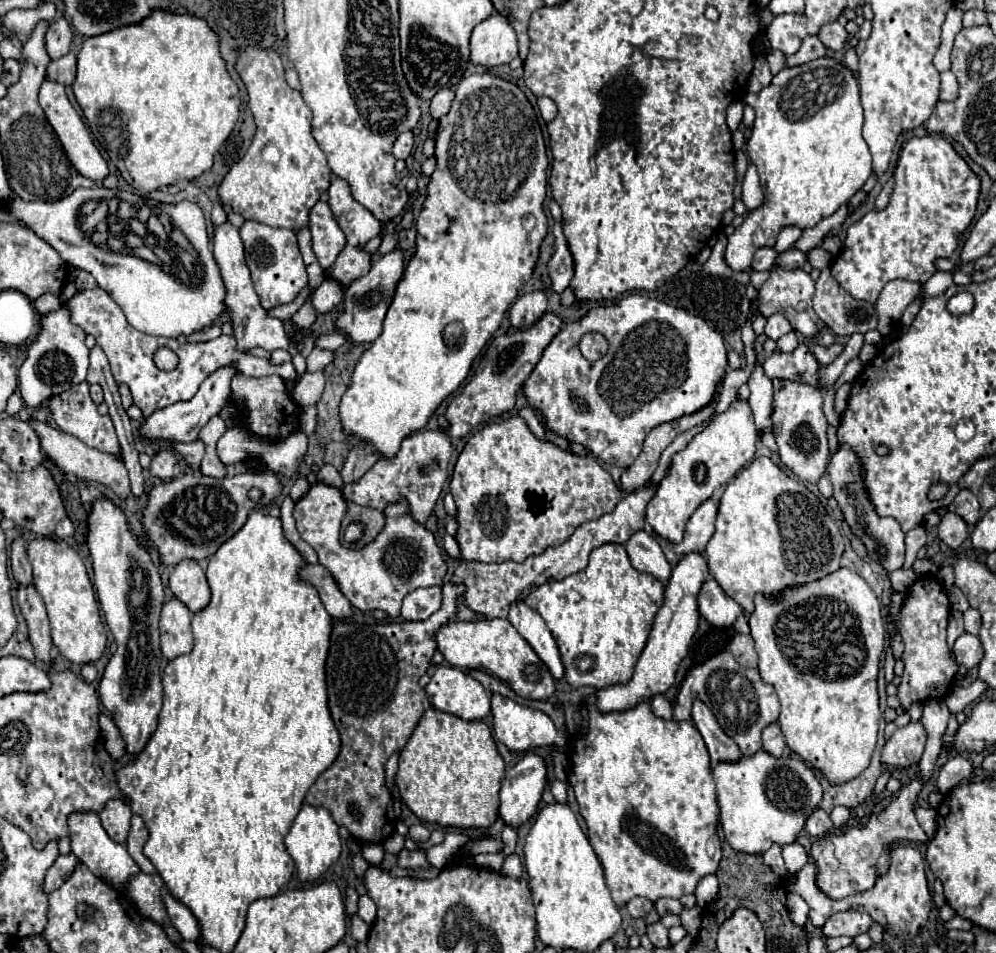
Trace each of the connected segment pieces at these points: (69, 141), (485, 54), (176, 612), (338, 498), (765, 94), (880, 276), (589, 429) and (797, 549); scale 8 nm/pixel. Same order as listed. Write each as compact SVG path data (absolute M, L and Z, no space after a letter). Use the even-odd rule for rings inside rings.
M44 81L42 87L40 87L40 107L44 109L46 113L46 119L48 123L52 125L52 129L56 131L58 139L62 141L62 147L70 159L70 163L76 167L76 171L96 183L100 183L106 175L108 175L108 165L106 161L102 159L100 151L94 147L92 139L90 139L90 133L82 121L82 117L76 113L76 109L70 105L68 97L66 97L66 91L64 91L64 85L60 83L52 83L52 81Z
M494 13L474 27L470 39L470 61L476 67L508 65L518 55L516 33L510 23Z
M170 599L160 615L160 643L162 655L166 659L176 659L192 651L192 631L190 631L192 613L190 609L178 601Z
M322 483L312 485L310 491L294 505L294 519L300 537L310 547L314 547L318 553L318 563L332 573L342 595L350 601L352 607L360 611L382 609L390 617L398 617L406 593L416 587L442 585L446 575L446 561L436 545L434 535L424 525L412 521L406 503L394 503L386 507L384 531L376 537L374 543L362 549L346 549L340 545L340 523L344 513L346 501L342 499L342 493Z
M820 57L800 67L784 67L778 75L774 75L772 83L766 89L762 89L758 95L748 97L748 103L755 111L755 119L746 149L750 161L758 167L764 189L764 203L758 209L750 211L746 221L728 237L726 263L734 271L748 269L752 255L760 247L774 247L776 237L784 227L792 225L798 229L812 229L824 217L830 217L866 183L872 173L872 157L862 137L858 79L834 59Z
M940 135L910 137L902 143L900 159L894 169L898 191L890 195L890 203L882 211L868 211L860 221L850 225L840 257L830 267L834 279L844 291L858 301L876 303L888 281L906 279L926 283L934 275L936 259L950 257L960 235L972 223L980 193L980 179L954 151L950 141ZM918 171L930 171L930 181L912 191L902 191L902 179L914 179Z
M630 293L620 303L592 309L584 319L566 325L544 349L538 365L524 383L524 395L530 407L540 409L546 415L548 429L560 437L566 437L568 441L582 443L594 457L602 459L604 463L626 469L642 451L644 437L650 433L650 429L680 419L682 415L692 415L694 411L700 411L714 401L716 385L726 375L726 355L728 351L724 339L714 329L710 329L704 319L688 315L684 309L670 307L657 298ZM586 333L602 333L608 339L606 357L600 357L598 361L584 359L578 343ZM628 351L632 351L634 357L630 365Z
M768 457L754 459L744 467L726 487L718 503L716 533L706 545L706 559L710 573L718 585L730 595L744 611L750 615L754 611L754 595L766 595L780 599L782 591L790 587L800 587L802 583L818 581L840 569L840 557L844 553L844 541L838 523L828 515L820 499L798 479L788 477L778 465Z

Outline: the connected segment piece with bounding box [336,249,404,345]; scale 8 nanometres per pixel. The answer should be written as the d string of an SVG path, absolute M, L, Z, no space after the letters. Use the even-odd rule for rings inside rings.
M394 249L386 255L382 255L380 259L376 257L372 263L372 269L364 277L356 279L344 291L344 313L336 321L336 325L348 333L350 341L368 345L382 333L382 323L384 323L386 311L394 299L394 291L396 291L396 285L400 283L402 275L404 275L404 251Z

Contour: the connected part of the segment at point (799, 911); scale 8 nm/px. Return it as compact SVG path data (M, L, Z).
M788 893L788 903L786 903L786 907L788 907L790 919L792 919L794 923L800 923L800 921L806 921L806 919L808 919L808 905L806 905L806 901L804 901L800 895Z

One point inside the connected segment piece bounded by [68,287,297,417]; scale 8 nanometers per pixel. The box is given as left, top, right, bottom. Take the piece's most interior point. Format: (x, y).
(130, 352)

